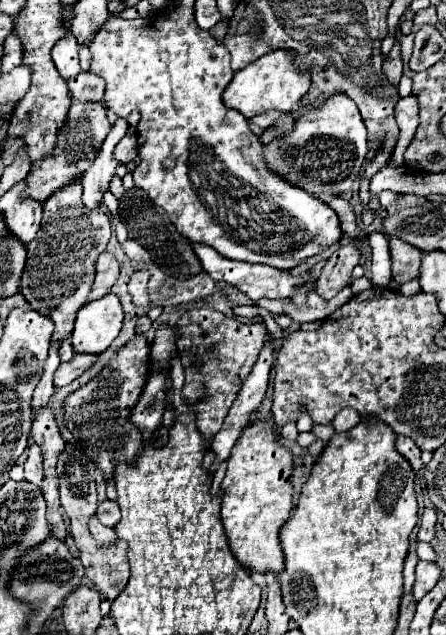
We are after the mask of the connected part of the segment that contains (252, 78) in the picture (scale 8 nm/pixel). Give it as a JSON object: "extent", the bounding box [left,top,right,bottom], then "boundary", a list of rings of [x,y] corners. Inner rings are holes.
{"extent":[223,50,311,118],"boundary":[[[275,50],[275,52],[261,56],[261,60],[255,60],[247,68],[235,72],[233,80],[223,92],[223,104],[227,104],[227,108],[241,112],[245,118],[253,118],[269,110],[289,112],[307,94],[309,84],[311,84],[309,74],[305,72],[299,74],[295,70],[293,56],[287,50]]]}

